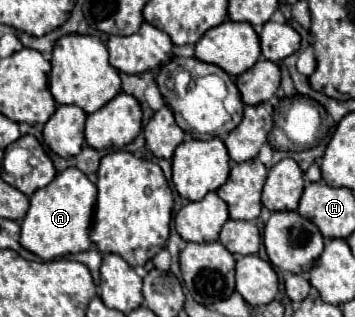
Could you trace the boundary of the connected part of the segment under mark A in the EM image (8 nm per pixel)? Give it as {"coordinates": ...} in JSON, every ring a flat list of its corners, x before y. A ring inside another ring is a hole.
{"coordinates":[[67,168,59,172,51,184,39,188,31,196,29,212,21,224,21,246,43,260,53,260,89,250,89,226,95,210,95,200,97,186,89,182,89,178,81,170]]}

